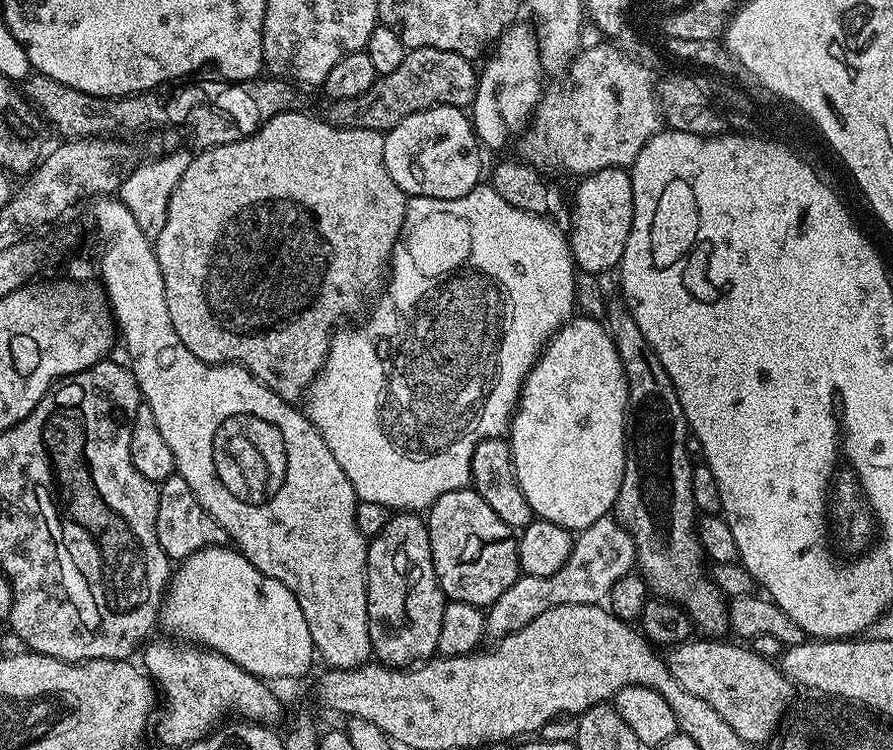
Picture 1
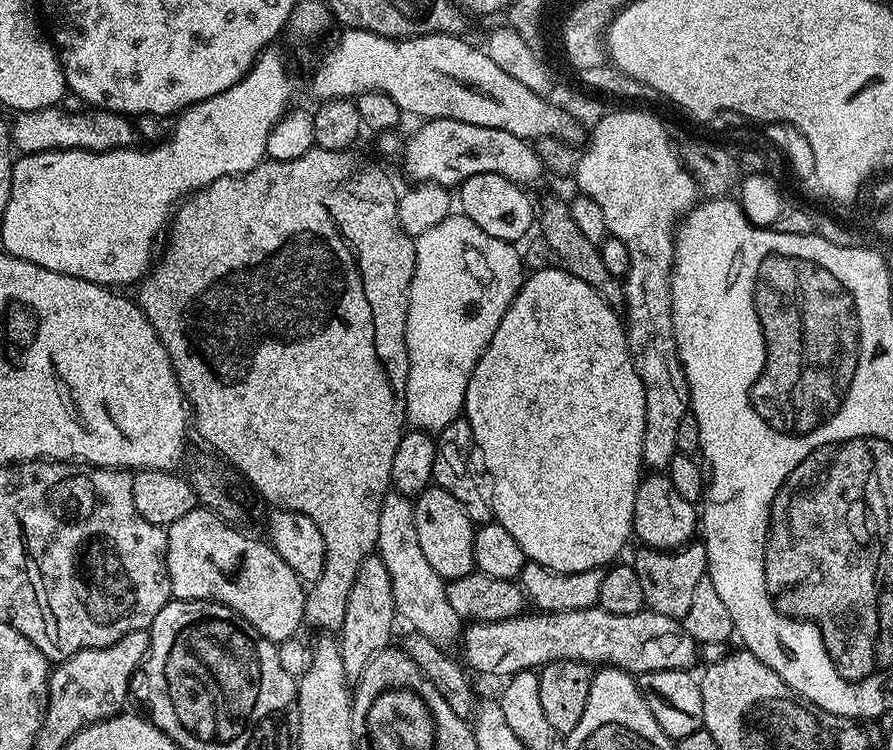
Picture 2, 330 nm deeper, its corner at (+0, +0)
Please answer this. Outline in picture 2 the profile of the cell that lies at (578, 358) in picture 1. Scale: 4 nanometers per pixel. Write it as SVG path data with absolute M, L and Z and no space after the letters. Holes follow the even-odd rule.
M559 266L533 271L525 279L506 314L502 314L502 322L498 322L498 330L494 330L494 338L490 338L490 346L486 346L478 358L474 374L470 374L470 382L466 386L462 416L470 422L472 443L479 455L480 452L484 455L484 464L492 475L490 503L495 523L506 526L506 531L512 535L514 542L518 542L518 546L522 546L525 557L531 563L541 564L552 572L574 574L582 570L603 569L619 557L616 555L623 550L624 543L634 536L634 498L642 479L640 468L645 467L642 438L646 430L646 394L642 378L638 378L638 370L630 358L625 321L616 316L619 316L617 309L582 282L582 278L574 278L574 274L565 272Z

